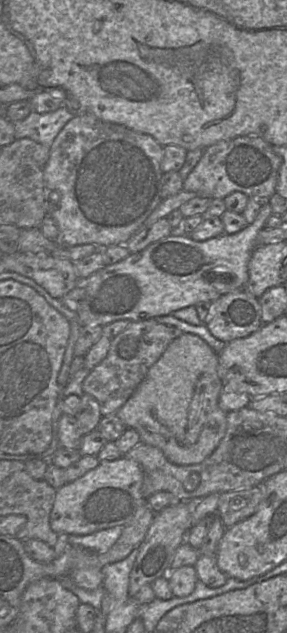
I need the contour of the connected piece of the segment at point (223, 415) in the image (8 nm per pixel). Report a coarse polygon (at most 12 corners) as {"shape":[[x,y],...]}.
{"shape":[[183,333],[116,414],[171,463],[227,427],[218,353]]}

